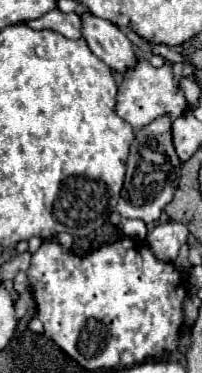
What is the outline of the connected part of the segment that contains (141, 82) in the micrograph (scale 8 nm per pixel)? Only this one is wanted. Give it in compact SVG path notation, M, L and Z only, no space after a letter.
M138 61L136 69L126 73L122 79L122 85L118 87L116 113L122 119L126 119L134 129L142 129L154 119L164 117L164 115L174 121L184 113L184 109L186 109L186 99L184 99L182 89L174 83L170 65L162 65L156 69L148 61Z

